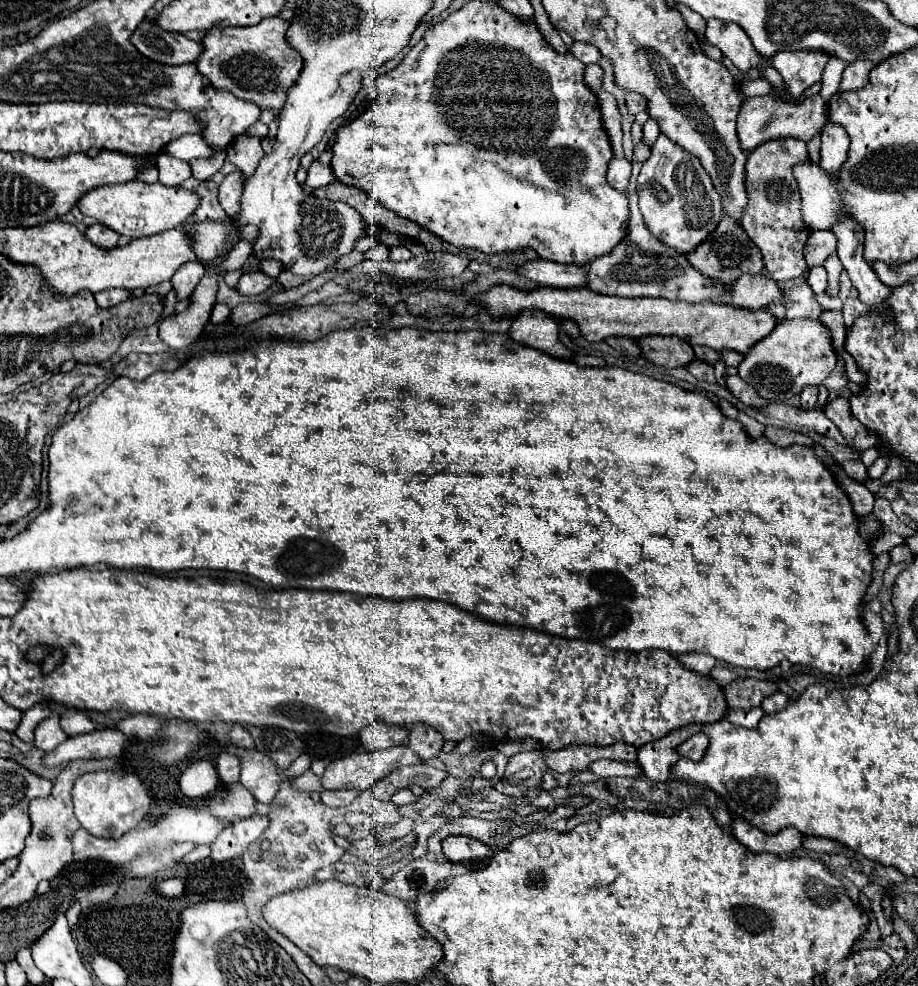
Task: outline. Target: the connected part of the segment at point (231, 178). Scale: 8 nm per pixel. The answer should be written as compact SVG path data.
M241 171L229 173L219 185L219 201L223 209L227 211L227 215L233 219L237 213L241 213L241 205L239 205L241 191L243 191L243 173Z

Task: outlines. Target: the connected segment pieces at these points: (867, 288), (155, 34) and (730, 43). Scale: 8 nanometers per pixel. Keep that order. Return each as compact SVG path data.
M845 217L833 227L833 233L837 235L837 255L845 271L849 273L853 287L859 291L861 303L865 303L867 309L875 309L875 305L883 305L883 301L887 301L887 293L891 293L891 287L883 285L877 279L875 271L863 257L861 225L855 225Z
M149 17L137 25L131 35L131 45L135 45L141 55L163 65L193 63L201 53L201 45L197 41L191 41L181 33L167 33L165 29L159 29L155 19Z
M709 19L707 29L705 29L705 39L711 45L719 47L723 57L731 59L733 65L745 73L759 67L761 63L761 57L755 51L751 39L735 23L723 23L719 19Z

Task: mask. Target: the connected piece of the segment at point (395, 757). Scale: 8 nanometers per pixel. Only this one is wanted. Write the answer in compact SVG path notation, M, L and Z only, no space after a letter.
M397 745L391 747L387 751L367 751L367 753L353 753L341 759L335 759L331 765L327 765L325 773L321 775L321 783L325 789L355 789L355 791L365 791L369 789L373 783L381 781L383 777L387 777L391 771L405 767L405 765L419 765L423 761L419 761L419 757L415 757L415 753L411 753L411 749L407 749L407 745Z

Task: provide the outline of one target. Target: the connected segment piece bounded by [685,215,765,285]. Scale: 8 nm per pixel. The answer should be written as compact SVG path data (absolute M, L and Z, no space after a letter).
M723 215L721 223L717 225L717 229L691 253L685 255L687 261L705 277L721 283L721 285L731 285L735 283L743 273L749 275L761 275L765 271L763 265L763 255L759 253L757 245L747 237L745 229L729 215Z

